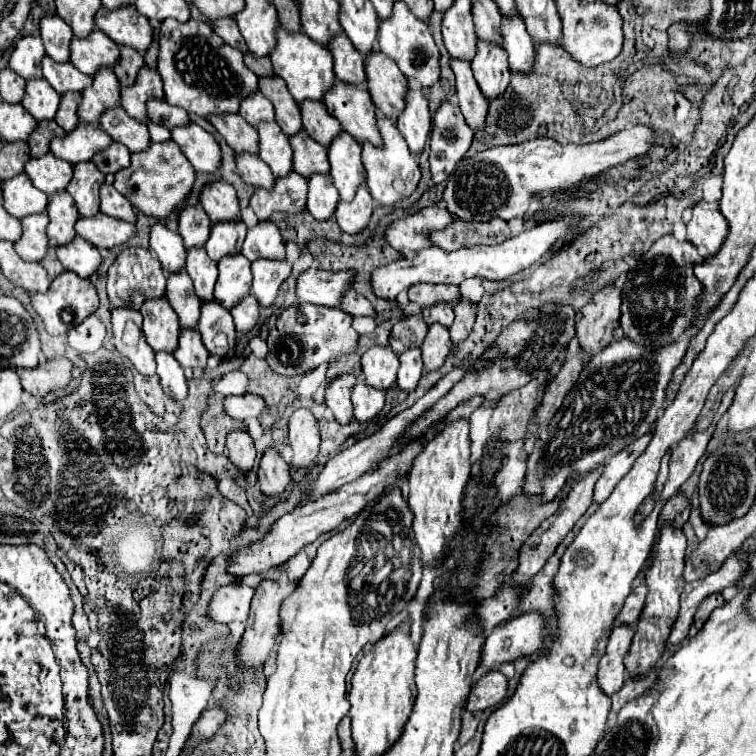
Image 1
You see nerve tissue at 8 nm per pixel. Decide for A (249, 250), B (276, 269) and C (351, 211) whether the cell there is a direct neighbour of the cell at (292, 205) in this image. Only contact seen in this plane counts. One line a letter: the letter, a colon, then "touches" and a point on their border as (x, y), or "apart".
A: touches (265, 220)
B: apart
C: apart

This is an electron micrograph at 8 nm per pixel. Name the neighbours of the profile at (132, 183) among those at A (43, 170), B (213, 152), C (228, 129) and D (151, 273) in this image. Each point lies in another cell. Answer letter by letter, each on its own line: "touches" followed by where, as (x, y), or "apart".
A: apart
B: touches (183, 154)
C: apart
D: apart

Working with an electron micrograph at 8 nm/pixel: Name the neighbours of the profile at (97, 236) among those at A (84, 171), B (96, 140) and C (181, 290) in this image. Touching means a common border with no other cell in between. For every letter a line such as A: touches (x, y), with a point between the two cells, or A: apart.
A: touches (90, 215)
B: apart
C: apart

